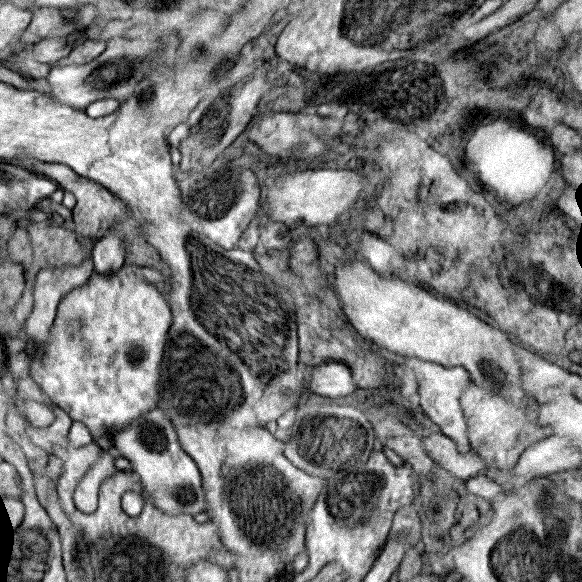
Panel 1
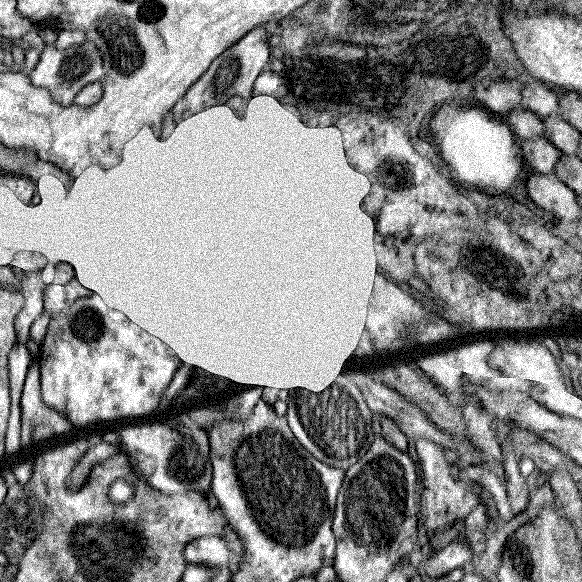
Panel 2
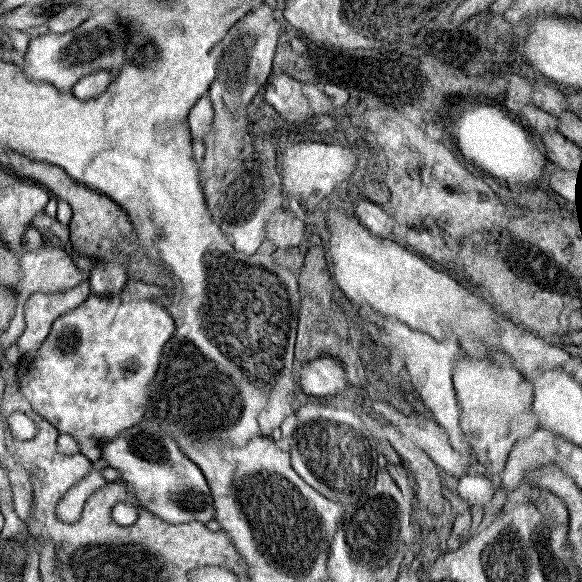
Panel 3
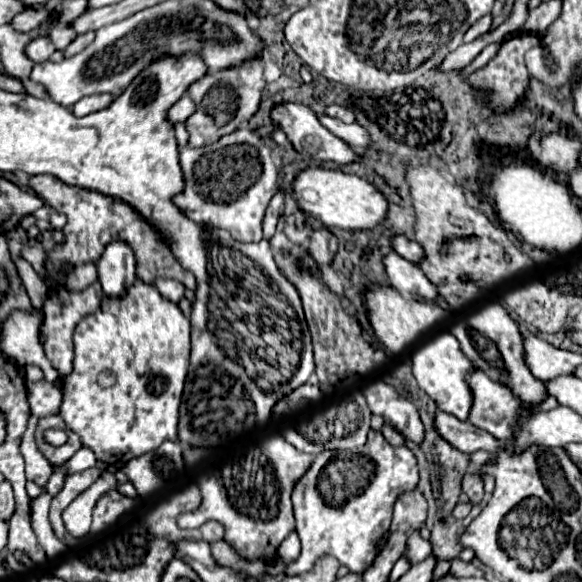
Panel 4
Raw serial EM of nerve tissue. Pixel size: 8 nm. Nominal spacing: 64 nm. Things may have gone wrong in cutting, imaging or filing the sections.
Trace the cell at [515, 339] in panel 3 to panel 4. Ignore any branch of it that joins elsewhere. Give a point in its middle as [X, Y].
[545, 362]

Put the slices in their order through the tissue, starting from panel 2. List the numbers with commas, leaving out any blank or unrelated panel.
2, 3, 1, 4

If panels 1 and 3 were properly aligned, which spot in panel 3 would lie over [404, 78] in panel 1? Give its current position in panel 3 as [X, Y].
[394, 70]

